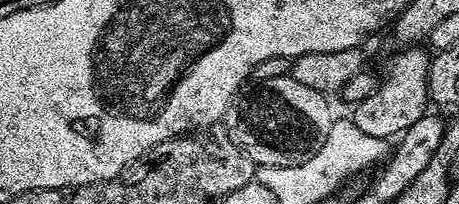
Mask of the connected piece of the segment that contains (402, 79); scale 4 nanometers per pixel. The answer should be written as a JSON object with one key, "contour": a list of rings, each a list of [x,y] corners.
{"contour":[[[413,45],[397,50],[395,52],[397,55],[389,61],[388,68],[384,71],[384,79],[382,75],[382,78],[376,84],[376,88],[370,93],[370,97],[366,97],[366,101],[355,104],[354,122],[358,125],[358,129],[362,129],[362,133],[370,133],[370,137],[391,140],[393,137],[403,135],[406,129],[410,129],[410,125],[414,125],[414,121],[418,121],[429,110],[428,64],[430,55],[429,52],[424,52],[424,49],[423,46]]]}

